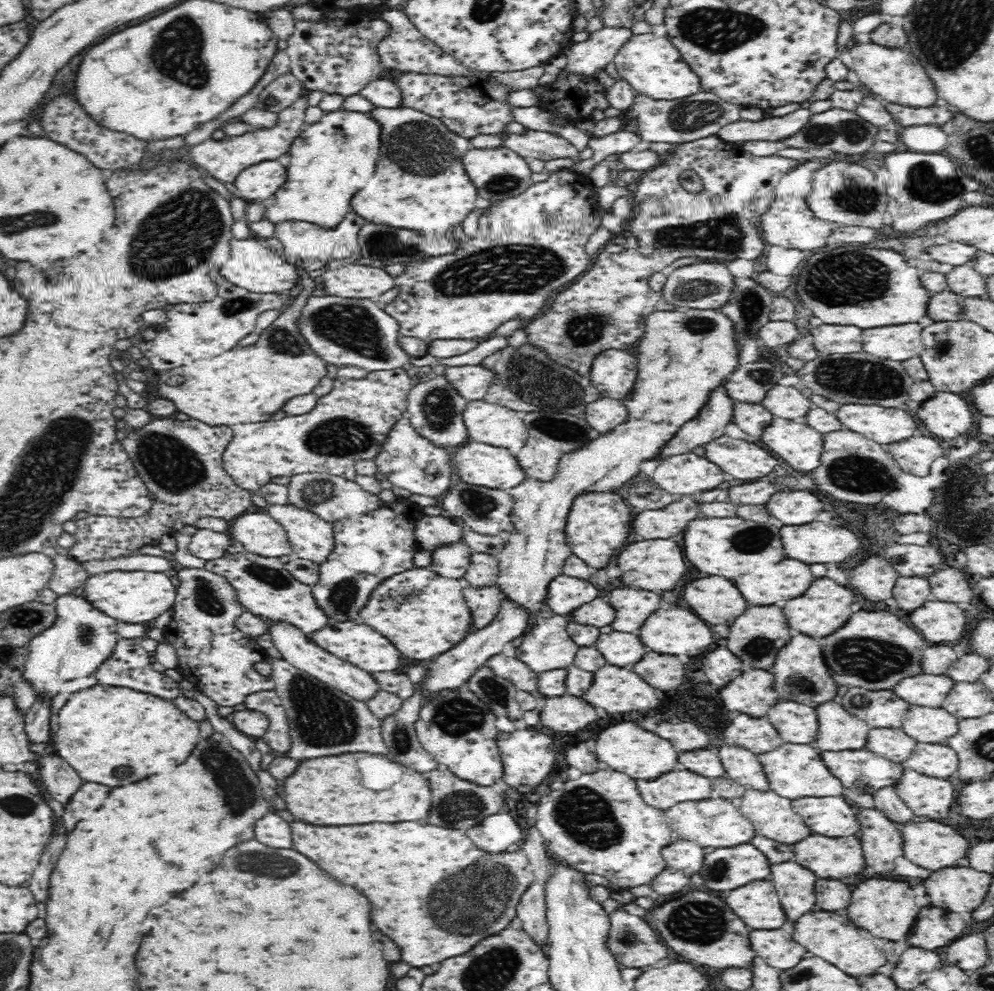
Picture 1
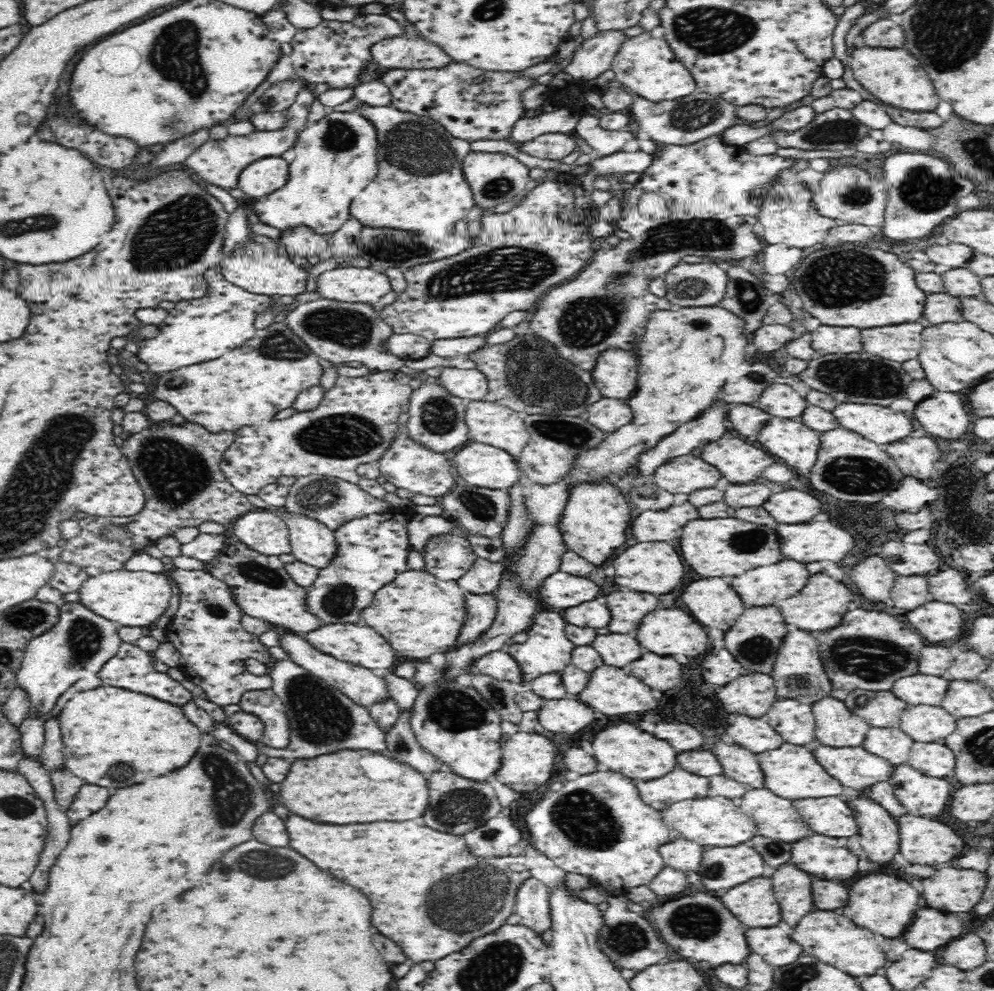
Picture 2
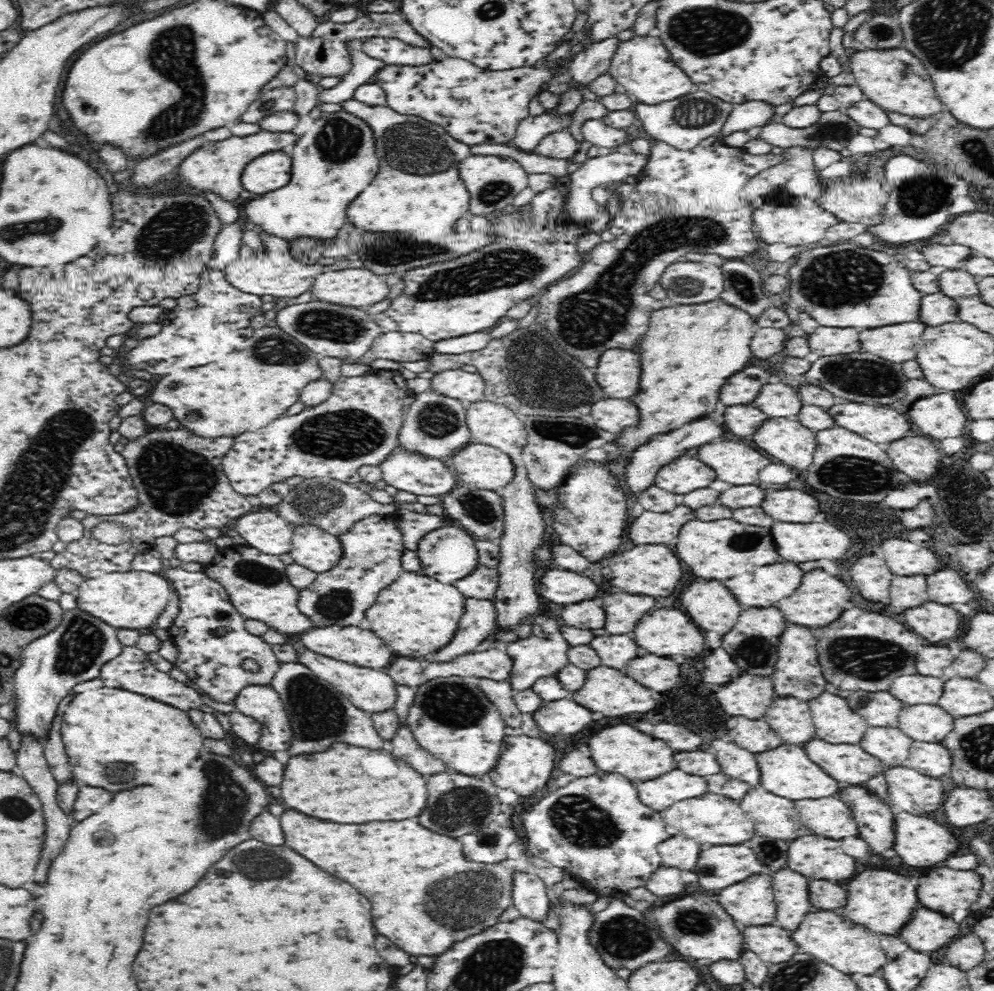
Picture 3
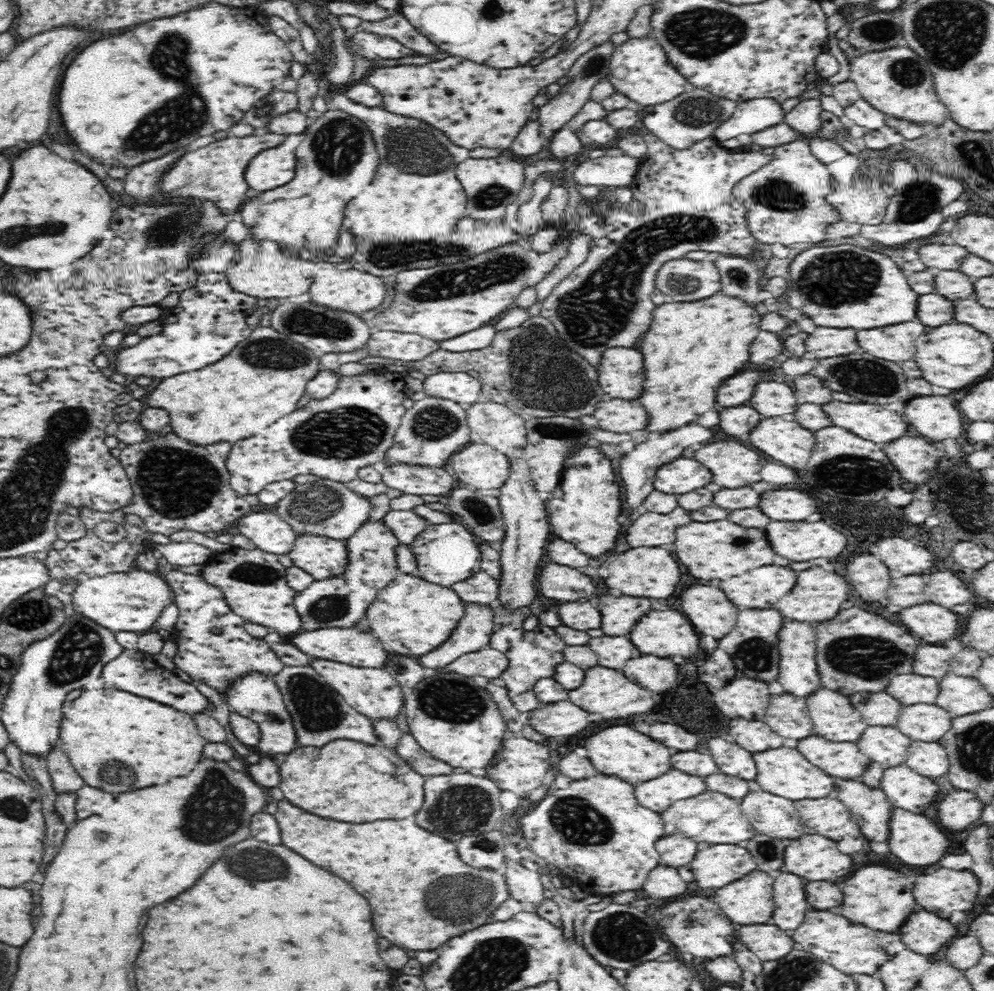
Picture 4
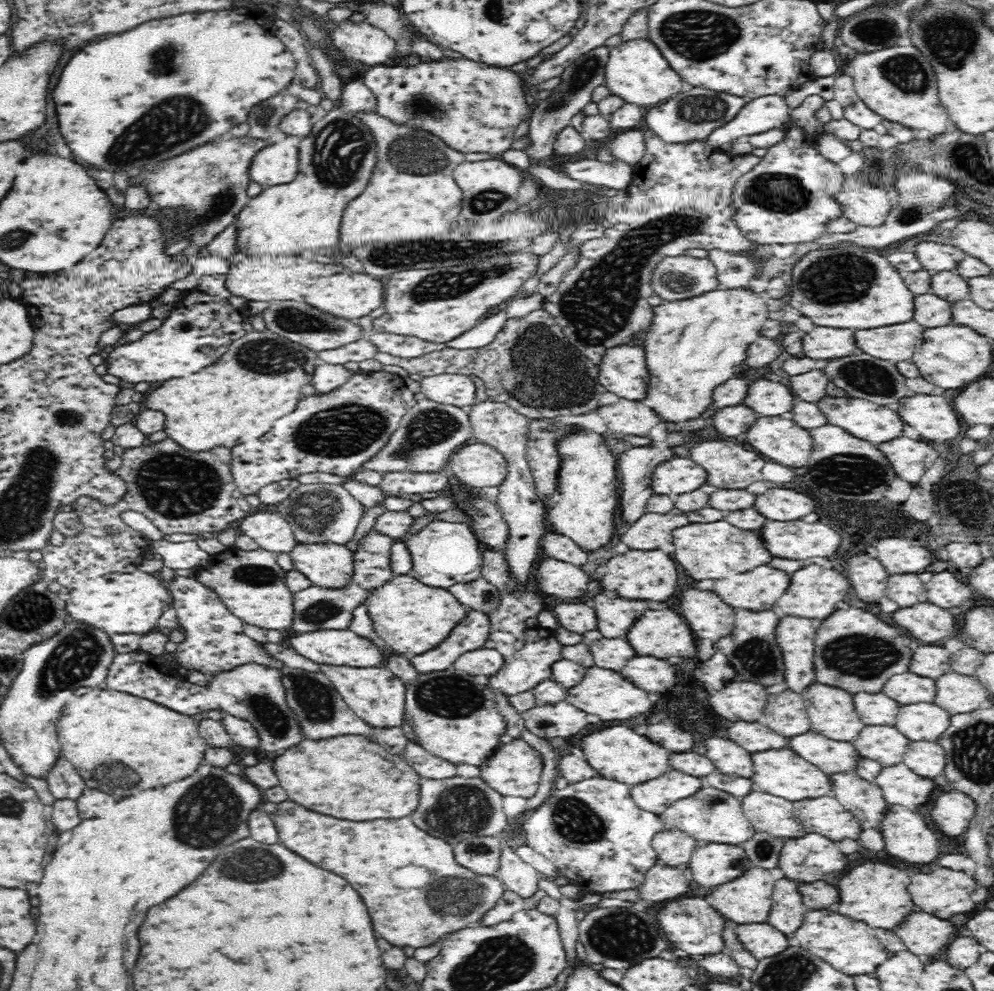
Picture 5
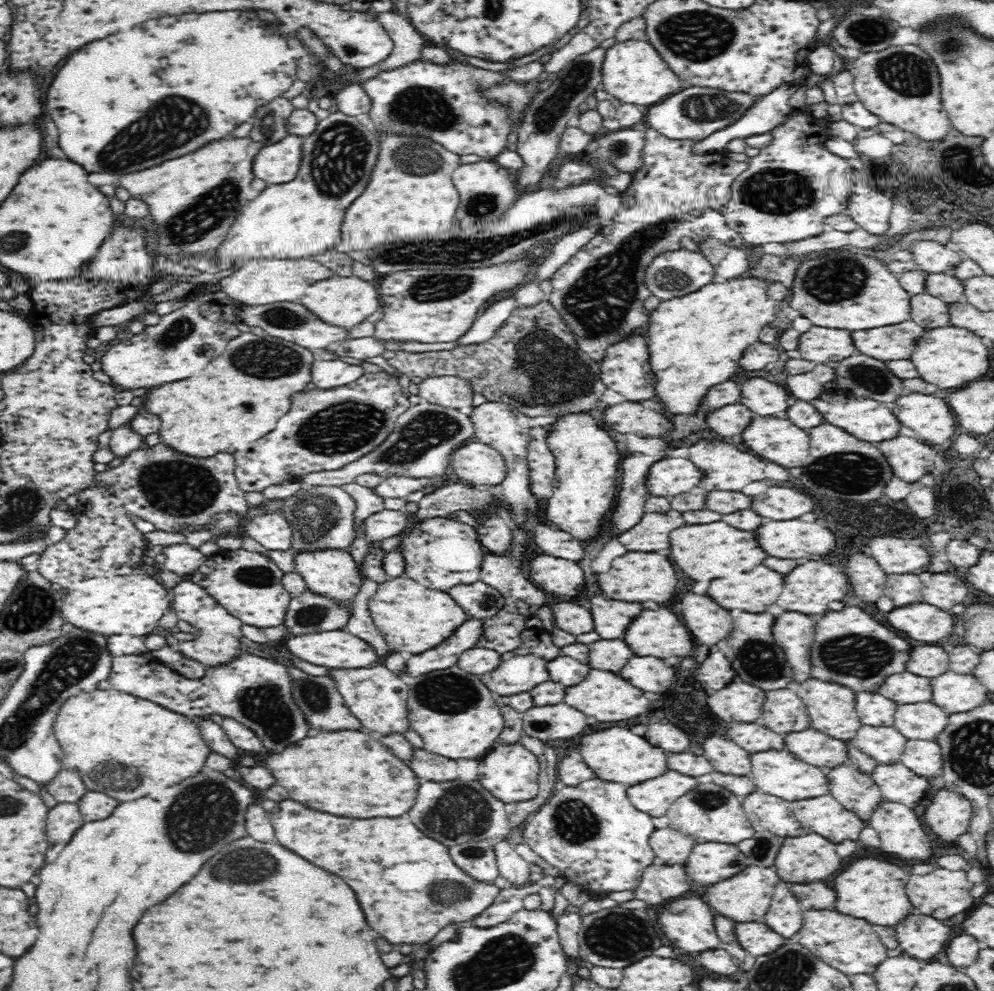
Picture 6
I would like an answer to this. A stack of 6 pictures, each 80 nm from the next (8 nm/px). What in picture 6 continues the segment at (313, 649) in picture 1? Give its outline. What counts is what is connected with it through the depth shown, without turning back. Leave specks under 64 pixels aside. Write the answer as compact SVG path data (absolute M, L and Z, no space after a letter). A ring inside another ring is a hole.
M383 665L372 668L332 668L327 674L334 680L336 688L345 700L345 705L351 713L362 721L365 730L376 736L409 730L407 719L407 690L408 685L402 675L392 672Z

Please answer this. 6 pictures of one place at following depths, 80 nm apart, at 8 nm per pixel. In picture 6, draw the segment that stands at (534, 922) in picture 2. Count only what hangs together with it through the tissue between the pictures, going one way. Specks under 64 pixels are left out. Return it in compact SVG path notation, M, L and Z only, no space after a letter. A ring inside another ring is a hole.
M507 841L495 842L499 875L508 880L516 888L524 888L531 884L532 870L528 867L530 861L524 858L513 844Z

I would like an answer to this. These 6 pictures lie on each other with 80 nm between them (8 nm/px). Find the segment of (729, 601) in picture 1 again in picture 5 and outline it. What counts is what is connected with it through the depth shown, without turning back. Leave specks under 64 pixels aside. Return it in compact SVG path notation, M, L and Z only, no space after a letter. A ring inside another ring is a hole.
M686 590L682 594L680 610L700 638L718 642L734 628L734 608L730 608L720 600L718 594L710 590Z

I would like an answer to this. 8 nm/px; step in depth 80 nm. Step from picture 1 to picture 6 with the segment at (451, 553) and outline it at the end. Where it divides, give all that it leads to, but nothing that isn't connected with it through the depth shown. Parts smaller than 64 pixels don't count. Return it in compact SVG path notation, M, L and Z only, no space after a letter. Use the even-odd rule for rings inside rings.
M451 518L425 520L418 529L404 537L398 546L406 559L404 574L425 588L446 592L452 586L478 582L486 550L477 536L475 528Z

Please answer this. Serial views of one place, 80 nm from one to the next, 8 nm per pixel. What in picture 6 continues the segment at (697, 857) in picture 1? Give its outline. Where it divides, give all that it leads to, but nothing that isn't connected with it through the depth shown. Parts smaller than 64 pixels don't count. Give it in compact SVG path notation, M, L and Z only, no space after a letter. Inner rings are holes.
M669 826L654 830L649 843L654 849L654 863L658 865L684 865L693 846L698 841L694 837L674 830Z

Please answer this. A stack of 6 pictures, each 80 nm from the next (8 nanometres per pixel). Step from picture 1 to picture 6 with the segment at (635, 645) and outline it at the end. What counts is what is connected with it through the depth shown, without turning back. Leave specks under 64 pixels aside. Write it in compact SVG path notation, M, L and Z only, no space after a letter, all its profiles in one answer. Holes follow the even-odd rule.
M620 638L616 640L600 640L590 644L590 668L598 670L614 670L626 666L626 662L634 656L634 652L628 648L628 644Z

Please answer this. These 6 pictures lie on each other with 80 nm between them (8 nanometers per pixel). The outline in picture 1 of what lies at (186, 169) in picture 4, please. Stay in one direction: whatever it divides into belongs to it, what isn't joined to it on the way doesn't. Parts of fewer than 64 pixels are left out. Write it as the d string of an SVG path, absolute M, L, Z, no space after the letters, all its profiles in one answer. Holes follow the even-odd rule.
M303 96L289 108L277 113L277 119L272 126L252 128L250 132L246 132L242 136L236 136L236 138L224 138L224 140L206 139L204 142L191 146L189 149L190 157L194 158L194 162L198 162L204 172L211 177L222 183L232 183L246 168L261 164L260 162L277 160L280 156L288 154L293 140L306 125L304 113L308 107L308 98Z

